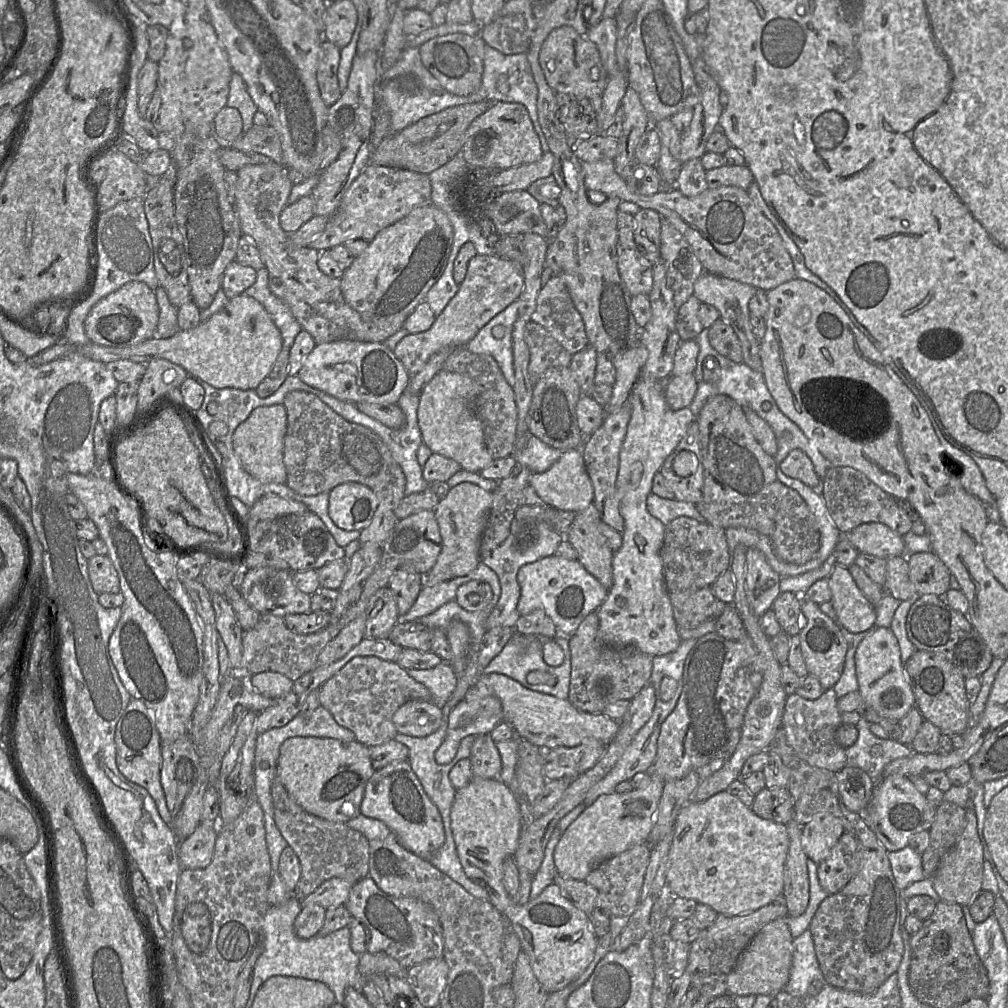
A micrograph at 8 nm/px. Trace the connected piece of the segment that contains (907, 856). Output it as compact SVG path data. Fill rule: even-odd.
M910 846L895 852L888 852L888 859L900 891L914 882L927 878L923 871L921 855Z

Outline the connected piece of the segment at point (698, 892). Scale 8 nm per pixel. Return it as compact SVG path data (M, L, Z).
M727 790L702 801L690 801L681 809L672 833L666 872L667 894L706 904L718 914L750 914L782 897L789 844L786 825L757 816Z

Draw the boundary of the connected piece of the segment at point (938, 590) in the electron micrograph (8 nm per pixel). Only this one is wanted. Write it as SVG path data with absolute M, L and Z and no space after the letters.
M933 551L907 554L906 557L916 595L933 594L943 597L951 588L951 573Z

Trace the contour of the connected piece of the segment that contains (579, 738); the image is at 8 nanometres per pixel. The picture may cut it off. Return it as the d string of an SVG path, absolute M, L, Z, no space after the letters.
M481 672L475 684L485 686L500 700L504 721L514 729L517 736L543 750L560 746L575 747L587 739L596 739L608 745L619 729L618 721L602 713L582 712L575 708L568 699L563 700L530 690L503 674Z

